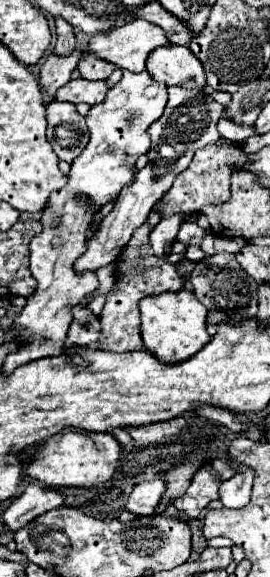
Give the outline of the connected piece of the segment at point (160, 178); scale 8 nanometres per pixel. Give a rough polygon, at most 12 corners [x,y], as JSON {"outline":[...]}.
{"outline":[[168,87],[148,165],[124,187],[74,271],[116,261],[216,129],[224,105]]}

